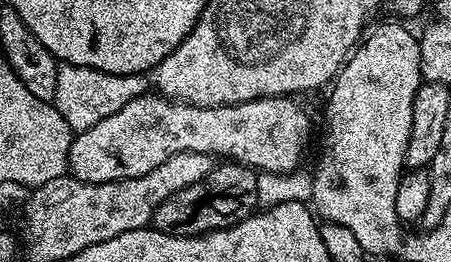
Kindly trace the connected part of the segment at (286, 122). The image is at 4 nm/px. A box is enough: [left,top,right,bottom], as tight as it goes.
[68,93,309,183]

